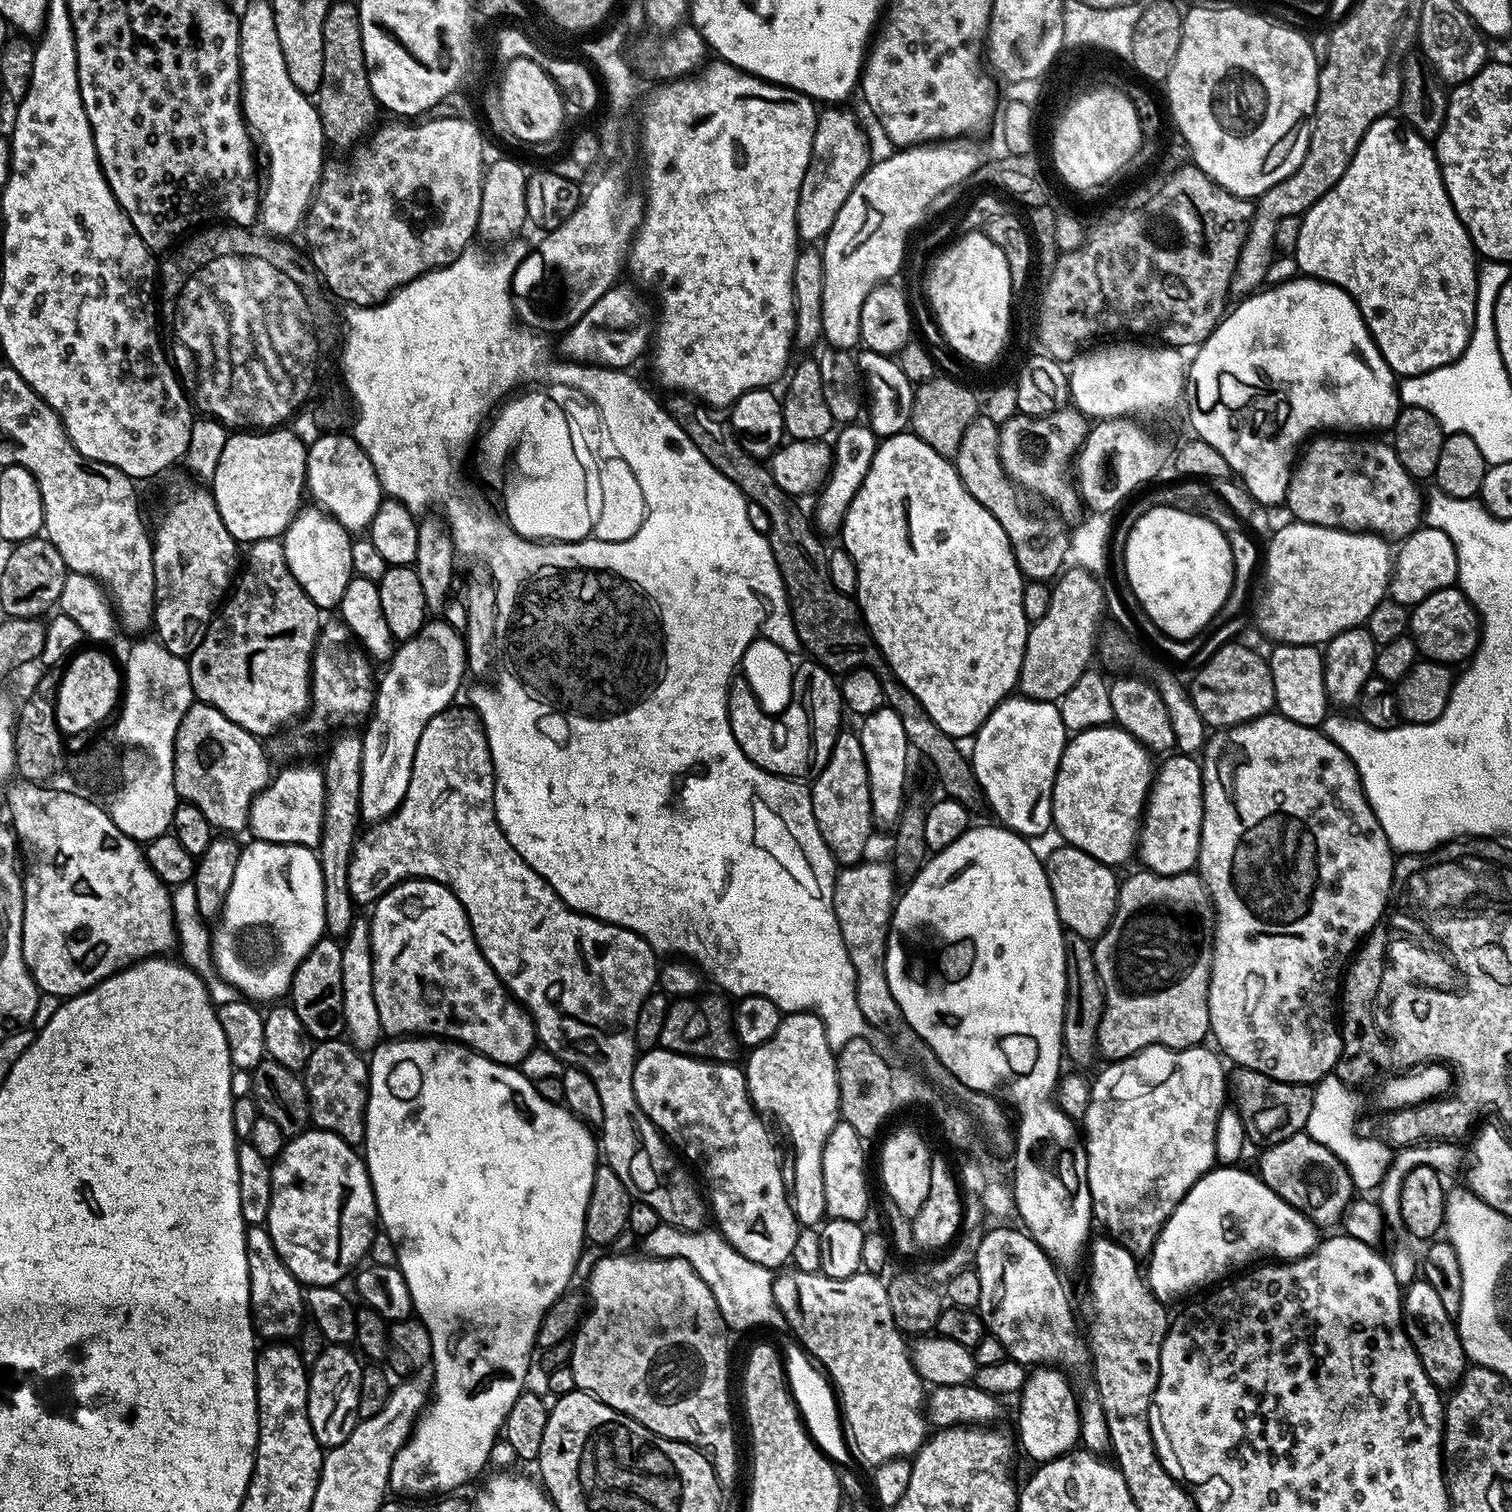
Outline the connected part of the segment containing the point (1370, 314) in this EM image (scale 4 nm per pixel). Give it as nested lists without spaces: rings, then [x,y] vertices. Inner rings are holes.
[[[1389,114],[1378,118],[1378,122],[1374,122],[1370,126],[1370,130],[1366,130],[1346,174],[1342,174],[1340,181],[1304,213],[1294,258],[1296,258],[1296,264],[1300,267],[1299,271],[1303,275],[1313,276],[1315,280],[1330,282],[1334,286],[1346,290],[1346,294],[1350,294],[1350,298],[1354,298],[1382,358],[1386,358],[1390,370],[1396,373],[1397,377],[1426,374],[1435,368],[1452,364],[1466,350],[1472,337],[1472,327],[1476,317],[1478,253],[1472,244],[1466,226],[1462,226],[1462,222],[1450,202],[1450,194],[1446,194],[1446,186],[1440,173],[1440,164],[1436,161],[1435,147],[1429,141],[1422,139],[1413,128],[1408,127],[1399,115]]]

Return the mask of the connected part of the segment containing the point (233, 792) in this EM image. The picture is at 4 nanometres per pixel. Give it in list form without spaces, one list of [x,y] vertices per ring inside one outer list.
[[[194,702],[178,726],[176,749],[174,750],[174,786],[177,797],[185,804],[198,806],[206,814],[206,822],[220,834],[237,834],[248,828],[250,806],[256,795],[266,787],[270,779],[268,756],[259,739],[251,736],[242,726],[230,722],[226,714],[214,710],[214,706]]]

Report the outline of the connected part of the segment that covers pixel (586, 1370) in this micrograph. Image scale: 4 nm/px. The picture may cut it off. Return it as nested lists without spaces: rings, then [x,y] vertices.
[[[601,1255],[586,1276],[586,1300],[590,1307],[570,1340],[570,1367],[576,1387],[634,1418],[634,1422],[642,1422],[646,1430],[662,1438],[686,1442],[703,1452],[714,1466],[721,1489],[728,1490],[740,1472],[740,1460],[736,1457],[736,1428],[732,1425],[732,1400],[728,1397],[730,1330],[724,1324],[718,1302],[714,1302],[710,1286],[698,1278],[694,1266],[681,1256],[611,1255]]]

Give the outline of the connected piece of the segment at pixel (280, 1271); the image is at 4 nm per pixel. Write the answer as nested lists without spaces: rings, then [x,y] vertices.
[[[249,1227],[246,1234],[246,1266],[250,1266],[250,1306],[252,1307],[252,1325],[256,1328],[257,1337],[264,1339],[265,1336],[265,1341],[268,1342],[288,1342],[299,1337],[306,1324],[305,1289],[300,1281],[294,1278],[294,1274],[290,1274],[286,1262],[278,1258],[278,1250],[274,1250],[274,1242],[270,1242],[267,1227]]]

